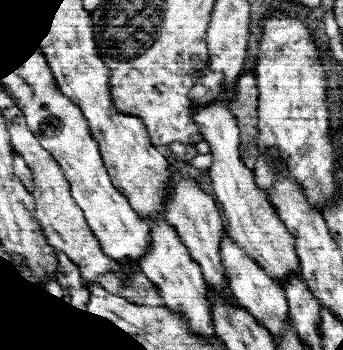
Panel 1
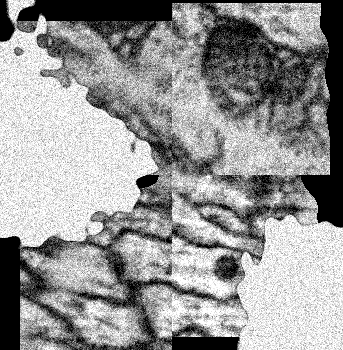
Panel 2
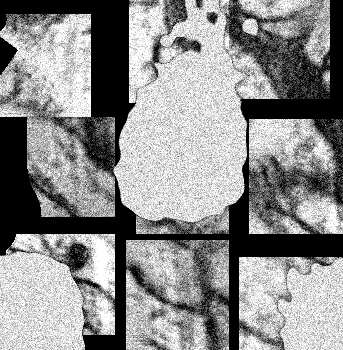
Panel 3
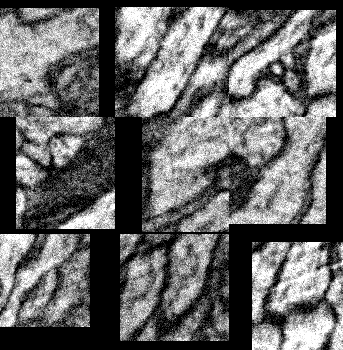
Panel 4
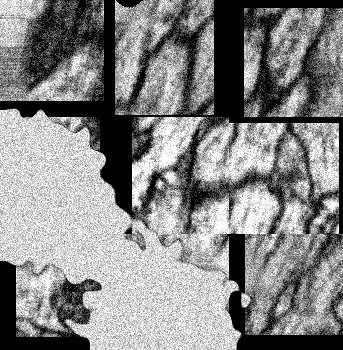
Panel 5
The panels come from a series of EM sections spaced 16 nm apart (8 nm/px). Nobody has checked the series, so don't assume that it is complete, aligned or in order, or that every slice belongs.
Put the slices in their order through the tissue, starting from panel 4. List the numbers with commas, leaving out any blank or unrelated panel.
4, 2, 3, 5, 1

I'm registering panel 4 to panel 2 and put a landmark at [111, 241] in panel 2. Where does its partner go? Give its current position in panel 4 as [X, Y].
[329, 302]

